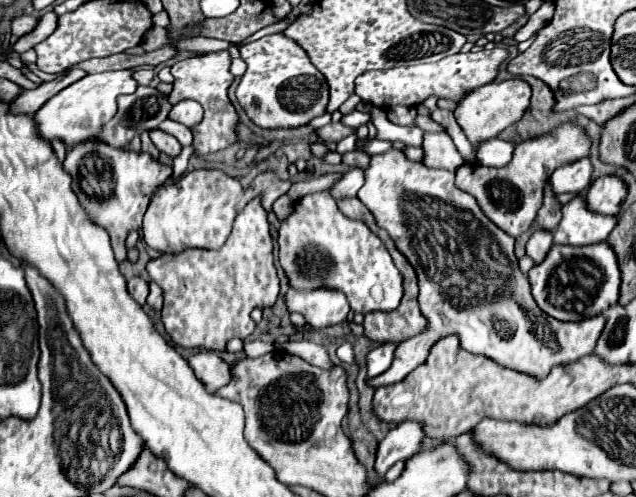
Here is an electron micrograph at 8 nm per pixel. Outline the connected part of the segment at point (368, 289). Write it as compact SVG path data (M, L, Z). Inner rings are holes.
M329 192L307 194L293 204L293 212L279 228L279 264L291 288L333 288L345 292L351 310L391 312L403 296L403 276L393 264L385 244L365 222L343 216Z

